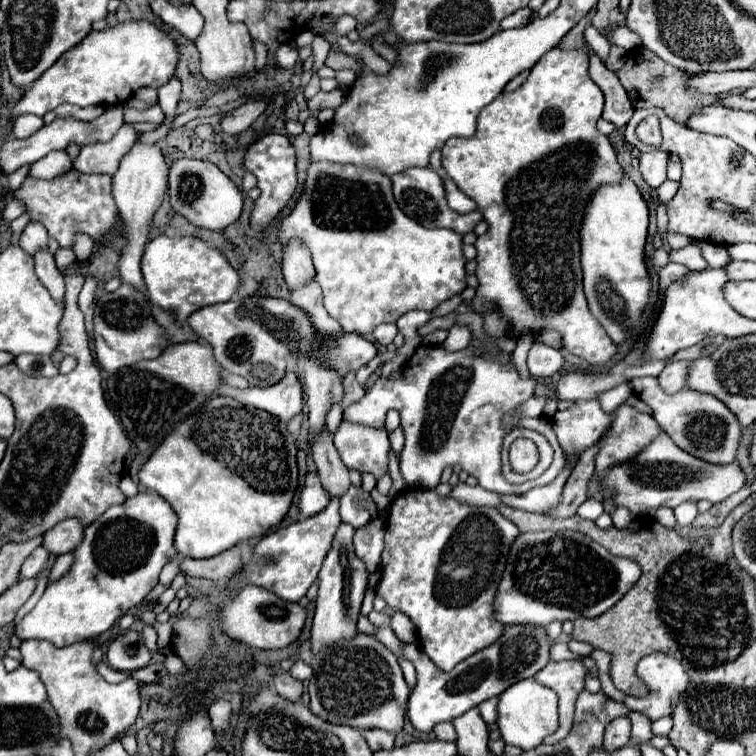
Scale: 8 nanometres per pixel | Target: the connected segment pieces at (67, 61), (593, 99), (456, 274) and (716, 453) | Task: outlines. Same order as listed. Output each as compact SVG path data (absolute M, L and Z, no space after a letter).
M129 20L129 22L119 22L115 26L107 26L105 30L91 30L81 44L71 48L57 60L35 84L25 92L25 96L15 104L13 116L19 114L35 114L35 116L45 116L49 110L55 110L59 104L69 102L75 106L119 106L121 102L125 104L127 100L133 98L133 94L139 88L151 86L151 88L161 88L165 86L177 68L179 62L179 48L175 40L161 28L151 24L149 20Z
M581 46L581 48L551 48L547 54L541 56L539 64L535 64L531 68L531 76L525 80L525 84L521 84L517 90L513 92L501 92L489 106L485 106L479 114L477 120L477 132L471 138L449 138L445 142L445 146L441 148L441 162L443 168L447 172L447 176L457 184L457 188L467 194L471 200L477 202L477 208L481 210L483 218L489 222L489 232L485 236L479 236L475 242L477 248L477 278L479 278L479 288L477 294L473 298L473 310L475 312L483 312L483 304L491 302L497 308L501 308L501 314L505 314L509 318L511 328L515 328L519 334L529 334L531 330L537 332L541 328L555 328L561 332L563 336L563 344L565 348L573 354L579 356L583 360L587 360L589 364L605 364L613 358L615 354L615 344L611 342L611 338L607 336L607 332L603 330L603 326L593 318L585 294L583 294L583 284L581 284L581 266L579 266L579 226L581 226L581 214L585 208L585 202L589 200L591 192L597 190L597 186L607 184L607 182L619 182L623 176L623 170L617 162L617 156L613 154L613 146L609 142L607 136L599 134L599 130L595 128L597 120L601 118L601 110L603 110L603 92L599 90L599 86L589 78L587 68L589 68L589 56L591 56L591 48L589 46Z
M315 162L309 166L307 170L307 180L305 180L305 190L295 206L295 210L291 212L291 216L283 218L283 226L281 226L281 240L289 240L289 238L303 238L303 242L309 246L311 250L311 258L317 270L317 282L323 288L323 304L327 308L327 312L341 324L341 328L345 332L357 332L361 336L371 334L375 330L377 324L385 324L385 322L397 322L397 318L409 310L435 310L441 302L453 298L455 294L459 294L461 290L467 288L467 272L465 272L465 256L463 256L463 236L453 232L453 230L445 230L445 228L425 228L417 222L413 222L411 218L407 218L401 208L397 206L395 198L393 198L393 190L391 190L391 180L385 174L373 172L373 170L361 170L357 166L341 166L341 164L333 164L333 162Z
M635 378L631 384L635 394L653 408L653 418L657 424L665 428L669 438L681 450L709 464L731 464L735 460L737 444L741 438L741 424L721 400L695 390L691 392L687 388L679 390L677 394L665 394L657 384L657 378Z

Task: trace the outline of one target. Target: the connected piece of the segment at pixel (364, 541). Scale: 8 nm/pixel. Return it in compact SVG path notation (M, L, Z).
M381 518L373 520L369 526L363 526L361 530L355 532L353 538L355 554L367 566L367 574L375 574L381 568L383 534L385 534L385 522Z

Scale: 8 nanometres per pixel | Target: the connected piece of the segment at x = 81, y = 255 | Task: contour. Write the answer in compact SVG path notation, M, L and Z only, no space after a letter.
M77 234L75 242L72 246L72 251L78 261L84 261L91 255L92 247L93 241L88 235Z

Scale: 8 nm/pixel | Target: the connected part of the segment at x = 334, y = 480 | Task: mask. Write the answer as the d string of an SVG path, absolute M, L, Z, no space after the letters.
M325 430L325 434L321 434L315 440L311 450L313 450L313 460L317 464L317 470L319 470L321 484L325 486L327 494L331 498L341 498L349 490L351 482L349 482L349 468L341 462L341 458L337 458L333 436Z

